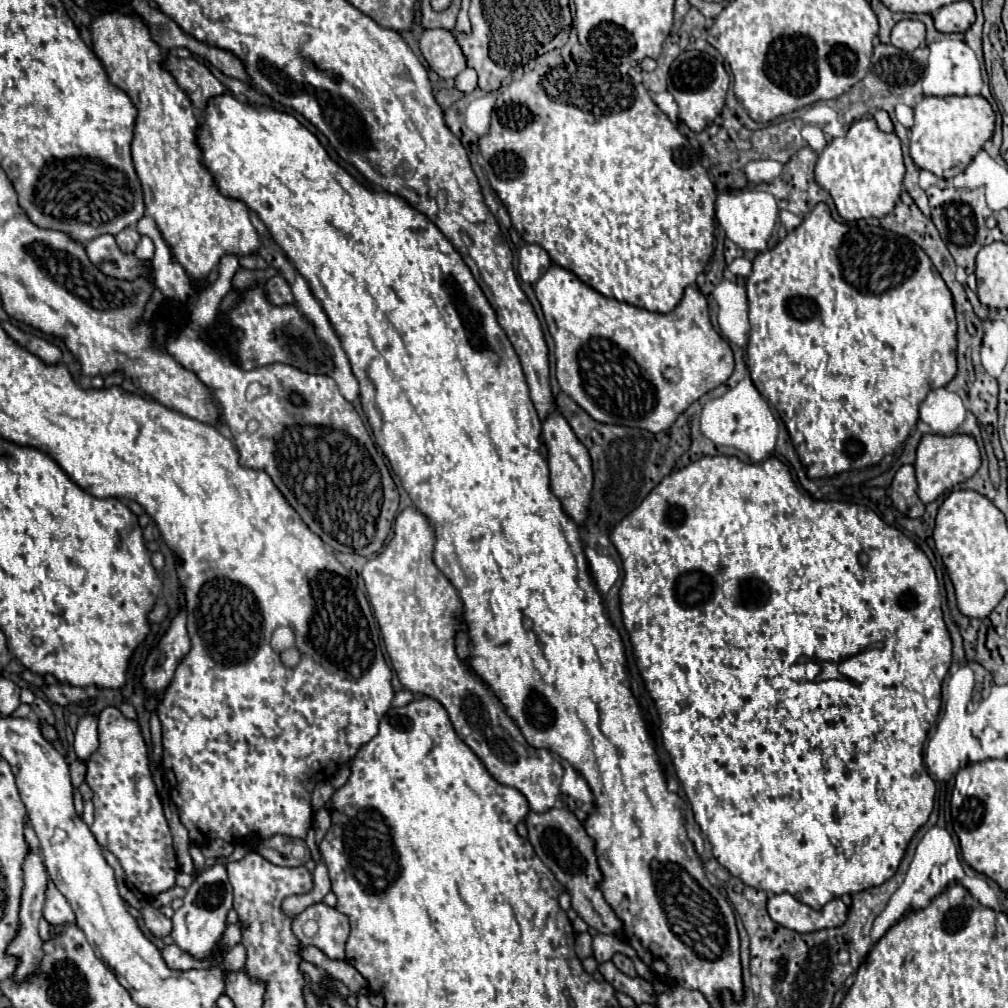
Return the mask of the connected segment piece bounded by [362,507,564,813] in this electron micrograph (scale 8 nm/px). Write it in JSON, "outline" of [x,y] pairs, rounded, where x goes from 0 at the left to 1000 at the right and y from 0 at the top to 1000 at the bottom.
{"outline":[[[407,503],[393,513],[391,535],[359,566],[389,663],[401,684],[429,691],[440,699],[454,731],[466,739],[494,777],[514,783],[524,793],[528,805],[540,807],[552,799],[560,763],[546,745],[534,743],[532,749],[510,731],[514,721],[502,709],[494,691],[454,654],[450,632],[456,624],[452,610],[458,608],[458,596],[450,580],[431,561],[429,543],[429,523],[419,509]]]}

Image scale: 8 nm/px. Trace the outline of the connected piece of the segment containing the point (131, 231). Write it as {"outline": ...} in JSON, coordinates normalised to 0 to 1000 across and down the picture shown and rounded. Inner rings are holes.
{"outline":[[[127,225],[115,233],[115,241],[123,251],[133,251],[137,239],[139,239],[139,231],[133,225]]]}

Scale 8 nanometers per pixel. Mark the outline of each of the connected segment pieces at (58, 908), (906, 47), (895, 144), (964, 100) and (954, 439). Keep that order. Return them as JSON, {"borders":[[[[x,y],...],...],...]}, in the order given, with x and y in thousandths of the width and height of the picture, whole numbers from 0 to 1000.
{"borders":[[[[50,874],[48,878],[48,894],[44,898],[44,912],[52,918],[75,918],[75,908],[71,906],[63,888]]],[[[899,19],[899,21],[891,21],[887,25],[883,43],[895,51],[907,51],[917,43],[917,37],[919,37],[917,23],[909,21],[909,19]]],[[[853,118],[845,122],[839,136],[825,138],[817,146],[817,150],[812,154],[812,160],[810,160],[810,182],[825,193],[829,207],[837,219],[851,219],[851,217],[881,213],[887,207],[889,199],[893,197],[895,176],[897,176],[897,160],[895,160],[893,138],[887,132],[873,130],[867,118]]],[[[913,96],[907,104],[907,124],[903,136],[903,154],[913,168],[933,178],[944,178],[954,172],[976,142],[986,132],[986,110],[982,102],[968,96]]],[[[921,430],[913,436],[913,441],[909,445],[909,475],[911,475],[911,493],[917,499],[925,499],[931,491],[937,487],[948,483],[950,479],[956,479],[962,475],[972,463],[972,445],[964,432],[948,430],[948,432],[929,432]]]]}

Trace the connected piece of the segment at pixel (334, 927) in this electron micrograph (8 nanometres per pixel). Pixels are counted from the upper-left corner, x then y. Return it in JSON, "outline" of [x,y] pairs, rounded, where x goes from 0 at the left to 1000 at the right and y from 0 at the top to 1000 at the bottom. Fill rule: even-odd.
{"outline":[[[313,896],[306,900],[304,904],[292,910],[290,922],[302,938],[315,939],[327,951],[341,951],[341,939],[347,928],[347,916],[345,916],[345,910],[341,910],[341,906],[333,904],[331,900],[325,900],[321,896]],[[308,912],[315,916],[315,926],[312,930],[304,930],[300,926],[302,916]]]}

